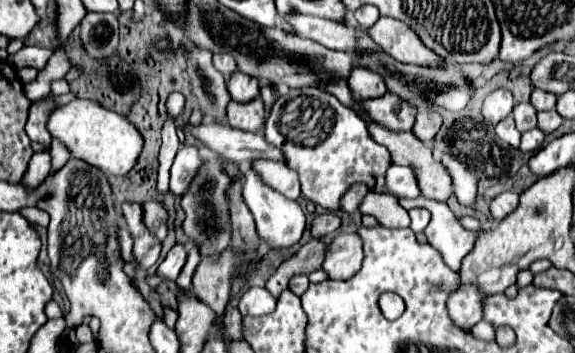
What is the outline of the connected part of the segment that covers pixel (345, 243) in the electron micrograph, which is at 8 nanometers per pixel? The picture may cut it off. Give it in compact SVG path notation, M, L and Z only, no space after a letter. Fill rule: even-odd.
M342 233L326 247L322 271L330 279L350 279L362 265L362 241L354 233Z

